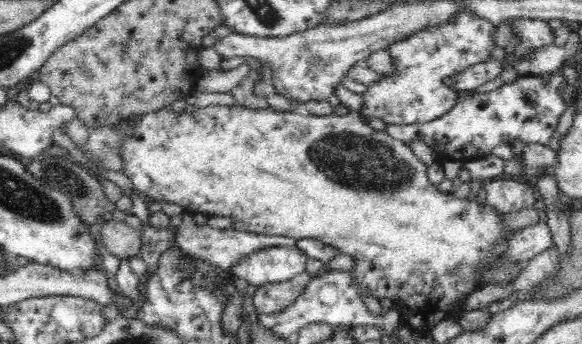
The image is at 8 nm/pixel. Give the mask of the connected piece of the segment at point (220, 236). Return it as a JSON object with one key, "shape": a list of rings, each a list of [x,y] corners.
{"shape":[[[186,211],[182,213],[181,218],[182,223],[175,228],[177,247],[187,255],[193,257],[193,259],[207,261],[226,273],[229,273],[230,269],[232,269],[242,257],[248,257],[248,254],[254,253],[254,251],[260,251],[260,249],[269,247],[296,246],[297,243],[294,237],[286,237],[285,235],[260,235],[248,231],[238,231],[233,228],[220,230],[214,229],[214,227],[210,227],[208,224],[199,227],[194,222],[194,219],[192,219],[192,213],[186,215]]]}

